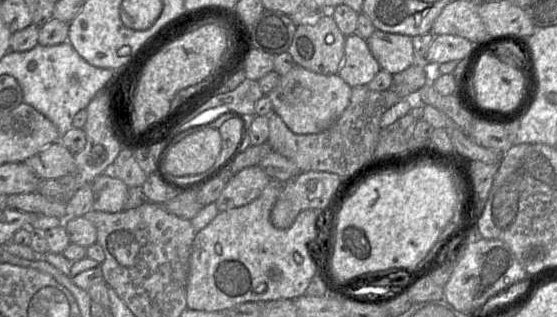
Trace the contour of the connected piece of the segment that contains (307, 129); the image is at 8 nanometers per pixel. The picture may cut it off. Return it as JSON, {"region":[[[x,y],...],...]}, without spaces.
{"region":[[[295,66],[280,77],[276,86],[265,96],[271,101],[273,111],[296,134],[314,134],[328,129],[347,108],[352,87],[339,75],[323,75]]]}

